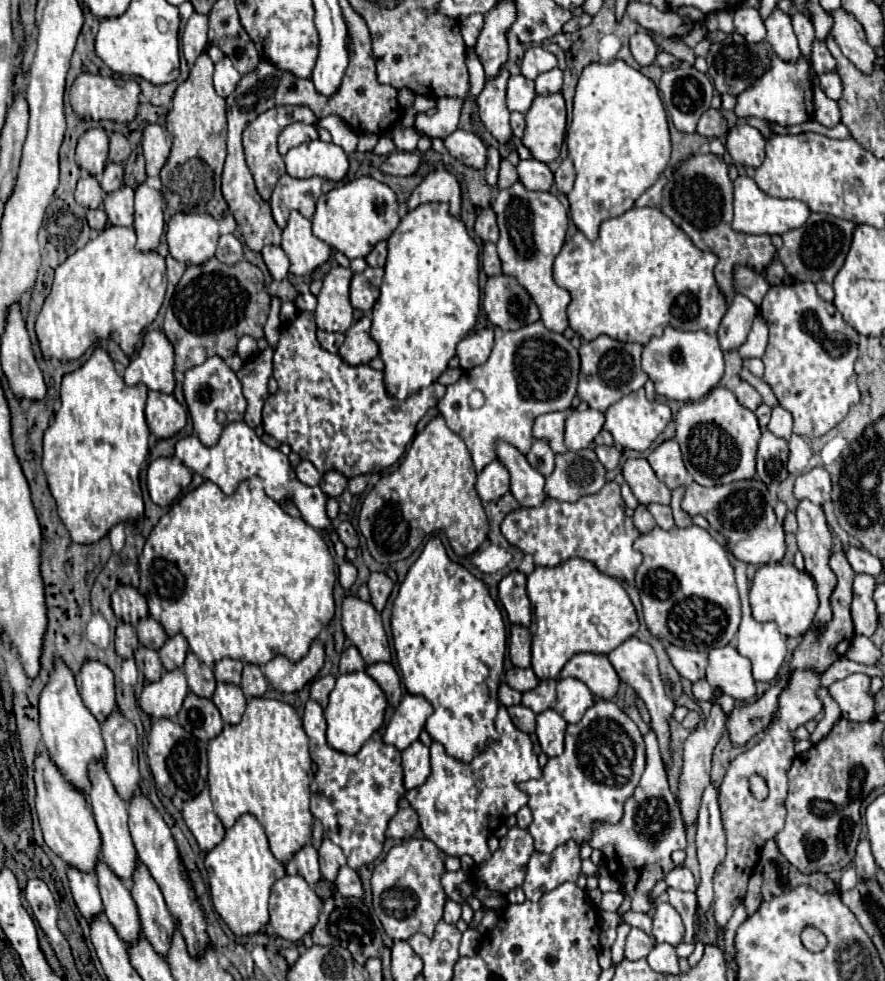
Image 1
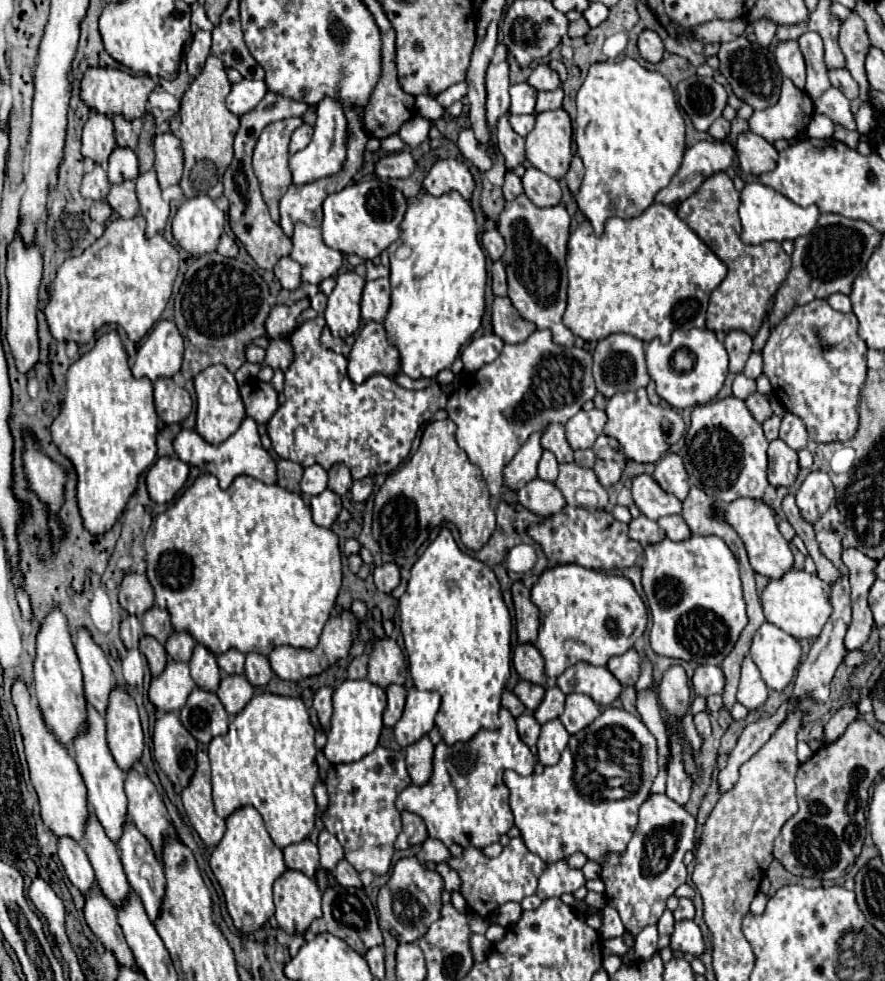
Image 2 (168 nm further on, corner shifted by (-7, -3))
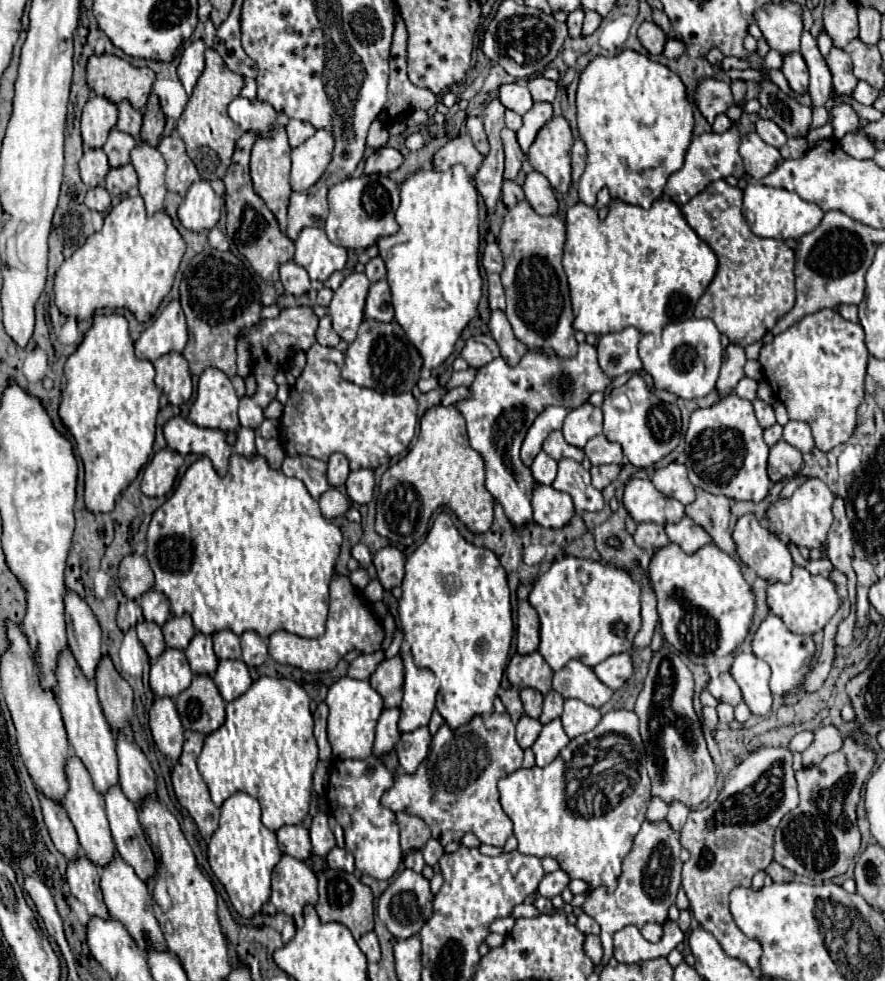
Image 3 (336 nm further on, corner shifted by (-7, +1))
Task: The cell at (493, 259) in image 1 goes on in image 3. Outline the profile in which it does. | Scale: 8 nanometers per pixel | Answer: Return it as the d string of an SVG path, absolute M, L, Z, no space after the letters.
M489 275L489 307L495 309L505 309L505 291L501 287L501 277L499 275Z

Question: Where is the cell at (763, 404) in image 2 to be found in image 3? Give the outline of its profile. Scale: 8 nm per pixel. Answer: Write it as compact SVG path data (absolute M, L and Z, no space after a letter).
M755 399L753 405L755 405L757 421L759 421L759 425L761 425L763 429L775 425L775 413L773 413L773 407L771 407L771 405L767 405L767 403L761 401L761 399Z

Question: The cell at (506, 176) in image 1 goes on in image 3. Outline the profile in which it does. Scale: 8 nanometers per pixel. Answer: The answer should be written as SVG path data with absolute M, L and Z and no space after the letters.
M505 181L503 183L503 203L505 203L507 209L513 207L515 203L523 201L523 199L525 199L525 195L523 195L521 185L517 185L515 181Z

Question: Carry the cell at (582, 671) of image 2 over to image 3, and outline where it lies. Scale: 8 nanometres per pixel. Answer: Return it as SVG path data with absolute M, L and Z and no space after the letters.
M569 661L561 671L557 671L553 675L553 689L565 699L575 697L597 709L613 695L613 691L593 675L593 669L581 661Z

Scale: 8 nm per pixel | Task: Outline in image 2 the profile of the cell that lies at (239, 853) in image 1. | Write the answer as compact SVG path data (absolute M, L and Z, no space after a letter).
M241 807L231 817L227 817L227 831L211 853L209 865L223 889L225 905L233 925L241 933L253 933L261 929L263 923L275 915L273 883L287 871L287 867L281 849L271 841L265 829L265 821L255 807Z

